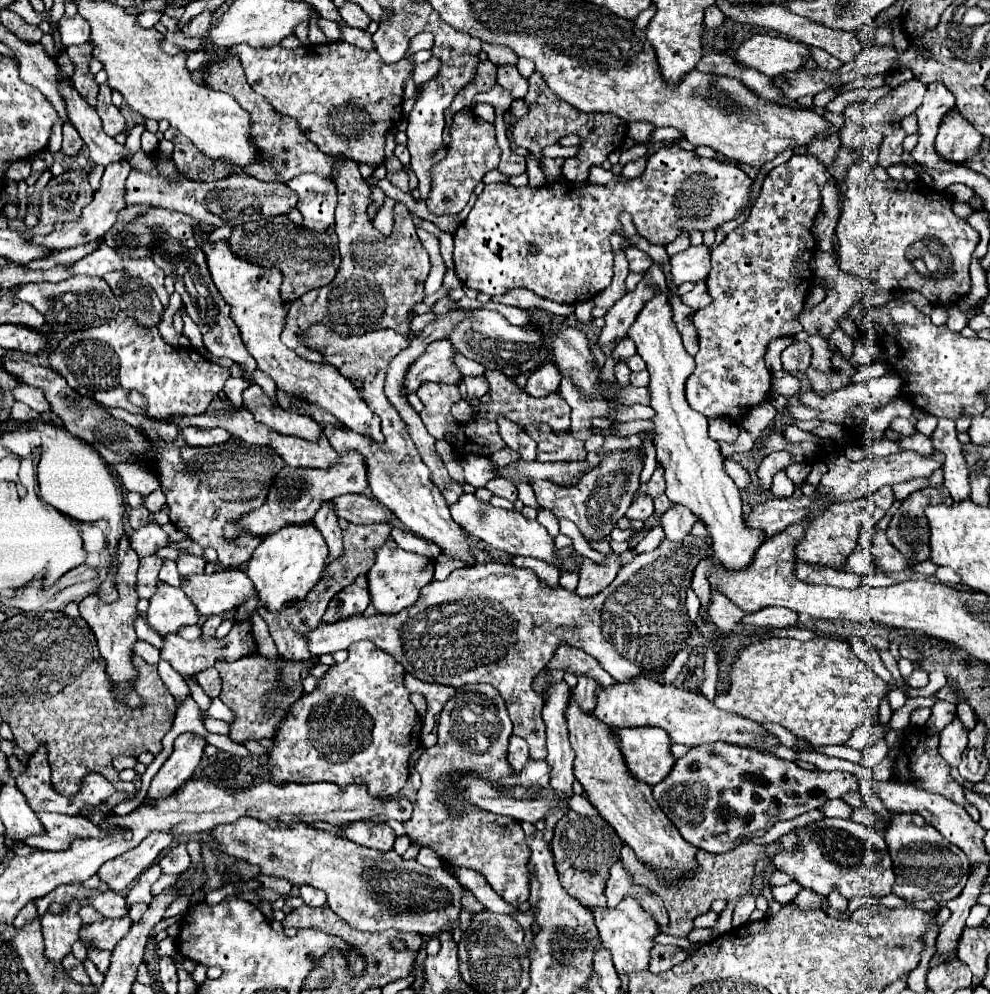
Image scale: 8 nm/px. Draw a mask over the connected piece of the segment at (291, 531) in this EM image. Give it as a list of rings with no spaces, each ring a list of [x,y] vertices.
[[[313,522],[287,524],[281,530],[265,536],[247,564],[247,574],[257,590],[259,602],[269,610],[283,610],[305,598],[305,594],[319,582],[327,566],[327,556],[327,542]]]

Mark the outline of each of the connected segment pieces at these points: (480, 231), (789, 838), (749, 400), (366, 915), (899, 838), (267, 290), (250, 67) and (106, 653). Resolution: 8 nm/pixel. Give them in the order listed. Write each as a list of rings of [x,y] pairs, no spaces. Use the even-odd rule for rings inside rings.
[[[674,143],[659,148],[649,156],[647,168],[639,178],[625,180],[617,176],[607,186],[597,186],[591,182],[555,182],[541,188],[515,188],[511,184],[489,184],[477,196],[475,206],[471,208],[467,220],[455,232],[455,272],[467,288],[493,294],[505,294],[511,288],[527,288],[541,298],[555,302],[577,304],[591,300],[597,292],[605,290],[613,280],[613,252],[609,236],[615,230],[621,230],[619,212],[627,210],[633,216],[637,232],[653,244],[667,246],[683,232],[707,232],[717,230],[721,224],[735,220],[747,206],[751,198],[753,180],[737,166],[721,160],[701,158],[695,152],[677,146]],[[527,242],[539,246],[539,254],[527,250]]]
[[[789,830],[787,834],[783,834],[779,840],[775,840],[769,846],[747,842],[747,844],[739,846],[737,850],[731,850],[729,854],[709,854],[705,850],[699,850],[697,862],[701,862],[701,874],[693,874],[693,878],[687,878],[685,882],[679,882],[673,888],[665,888],[645,864],[637,862],[633,850],[627,844],[621,850],[621,862],[635,884],[641,884],[647,890],[655,892],[657,896],[661,896],[665,910],[669,912],[669,926],[659,928],[659,930],[665,934],[671,934],[671,936],[687,936],[693,930],[693,918],[699,914],[705,914],[711,908],[713,900],[723,898],[727,902],[737,902],[741,896],[749,894],[749,890],[753,886],[753,870],[755,870],[755,864],[759,858],[769,858],[769,854],[777,854],[779,850],[789,850],[791,846],[797,844],[797,840],[799,840],[797,832]]]
[[[793,154],[789,162],[773,168],[765,176],[761,194],[755,200],[749,218],[731,234],[727,234],[727,238],[713,250],[713,270],[707,276],[707,288],[713,300],[693,316],[699,334],[699,352],[695,356],[697,368],[687,378],[685,386],[689,406],[707,418],[729,418],[739,424],[751,408],[767,402],[771,390],[771,372],[765,368],[763,354],[773,338],[795,336],[801,332],[801,326],[793,322],[793,314],[803,310],[805,296],[813,282],[813,272],[809,268],[809,260],[815,252],[811,226],[815,214],[821,208],[819,192],[825,182],[827,172],[821,162],[807,154]]]
[[[241,818],[235,824],[213,828],[213,840],[219,844],[223,852],[233,858],[243,858],[245,862],[259,866],[261,874],[285,878],[293,886],[309,884],[327,894],[327,904],[335,914],[339,914],[351,928],[355,930],[397,930],[397,932],[417,932],[421,936],[437,936],[447,926],[459,922],[463,912],[463,892],[465,888],[459,880],[445,868],[425,868],[417,860],[403,860],[397,852],[379,852],[365,846],[357,846],[345,838],[335,838],[329,832],[315,830],[311,826],[291,826],[291,828],[271,828],[255,818]]]
[[[891,814],[891,818],[893,818],[893,822],[889,824],[889,830],[885,830],[883,838],[885,838],[885,842],[889,842],[889,852],[891,852],[893,866],[895,866],[893,870],[897,870],[897,890],[893,890],[893,892],[905,900],[933,898],[935,902],[949,902],[949,900],[957,898],[961,894],[961,890],[965,888],[969,870],[971,870],[971,864],[965,858],[965,854],[961,854],[961,850],[957,846],[951,846],[945,840],[945,836],[941,836],[939,830],[929,826],[925,822],[925,818],[921,818],[919,814]]]
[[[197,232],[193,238],[197,242],[197,248],[203,250],[211,278],[223,300],[231,306],[231,318],[241,332],[245,348],[257,360],[259,370],[269,374],[275,380],[277,388],[283,390],[289,398],[317,404],[353,432],[365,434],[373,438],[377,444],[383,444],[385,436],[381,432],[381,420],[377,418],[377,414],[371,412],[367,402],[359,396],[359,388],[349,378],[345,378],[335,366],[329,366],[327,362],[321,364],[309,362],[281,342],[281,332],[287,324],[287,308],[281,298],[283,272],[277,268],[263,268],[245,258],[239,258],[237,254],[231,252],[229,240],[211,242],[209,236]]]
[[[343,40],[321,46],[299,46],[295,50],[285,50],[281,46],[275,46],[273,50],[253,50],[251,46],[237,44],[223,52],[223,58],[227,56],[237,56],[241,60],[247,82],[253,86],[253,90],[261,94],[277,112],[297,118],[305,136],[315,142],[321,152],[329,156],[349,156],[359,164],[371,166],[383,160],[385,134],[393,128],[393,124],[399,124],[403,112],[403,82],[411,72],[411,64],[407,62],[407,58],[395,64],[385,64],[375,50],[367,52]]]
[[[123,534],[119,540],[117,558],[119,558],[119,574],[115,576],[115,580],[117,580],[119,598],[115,602],[107,604],[97,592],[93,592],[79,604],[79,612],[81,612],[83,620],[89,624],[89,628],[95,632],[99,652],[101,652],[103,660],[107,662],[107,674],[115,682],[117,696],[121,696],[125,702],[129,702],[129,706],[139,706],[139,702],[141,702],[139,696],[129,692],[129,686],[133,684],[133,680],[137,676],[135,668],[131,664],[131,654],[133,654],[133,644],[137,642],[137,636],[133,630],[133,618],[137,616],[137,600],[139,600],[139,596],[135,592],[135,576],[137,576],[137,568],[139,568],[139,556],[131,548],[127,534]]]

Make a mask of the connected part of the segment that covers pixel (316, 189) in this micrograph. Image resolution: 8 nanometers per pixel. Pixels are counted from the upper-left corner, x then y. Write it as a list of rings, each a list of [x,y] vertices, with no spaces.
[[[301,174],[293,180],[289,180],[287,186],[299,196],[297,210],[303,216],[303,228],[313,230],[313,232],[321,232],[321,234],[329,234],[329,230],[333,226],[333,210],[337,206],[335,184],[329,178],[321,178],[319,174]]]

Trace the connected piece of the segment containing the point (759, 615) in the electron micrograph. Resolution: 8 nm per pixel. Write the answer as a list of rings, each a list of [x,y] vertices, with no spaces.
[[[777,606],[761,608],[759,612],[749,612],[743,618],[743,624],[751,624],[759,628],[789,628],[795,622],[797,622],[797,612],[789,608],[777,608]]]

